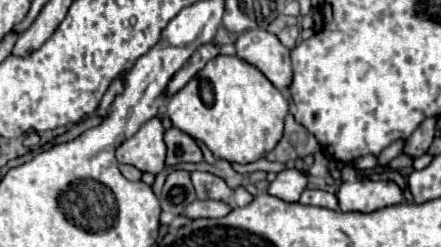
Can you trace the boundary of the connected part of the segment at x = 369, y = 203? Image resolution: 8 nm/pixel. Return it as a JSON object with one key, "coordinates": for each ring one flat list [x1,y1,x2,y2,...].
{"coordinates":[[347,163,341,172,342,184,337,191,341,211,373,213,403,201,401,189,405,190,406,181,399,172,387,169,374,171,360,177,374,181,360,181,356,172,349,173,349,166,353,165]]}

